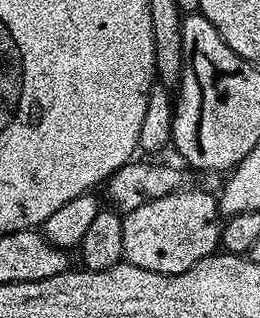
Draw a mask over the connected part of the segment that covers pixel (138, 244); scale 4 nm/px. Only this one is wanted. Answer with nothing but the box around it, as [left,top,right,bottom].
[122,187,222,273]

